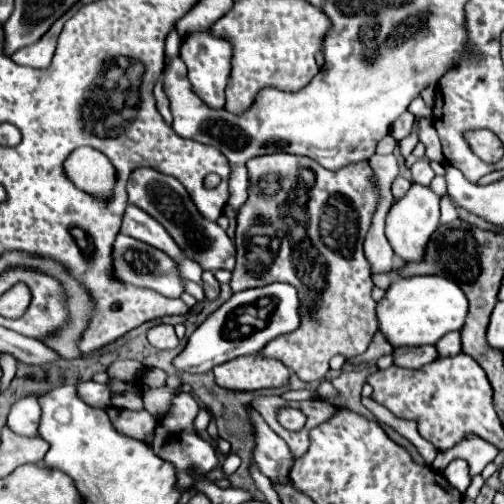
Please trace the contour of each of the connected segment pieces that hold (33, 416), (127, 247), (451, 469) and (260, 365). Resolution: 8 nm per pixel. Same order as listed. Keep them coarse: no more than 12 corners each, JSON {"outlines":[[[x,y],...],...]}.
{"outlines":[[[36,397],[16,401],[8,427],[16,435],[38,433],[40,405]],[[130,235],[112,247],[124,283],[184,293],[176,261]],[[454,459],[444,477],[464,493],[470,485],[470,467],[464,459]],[[259,353],[213,369],[226,389],[284,387],[290,371]]]}

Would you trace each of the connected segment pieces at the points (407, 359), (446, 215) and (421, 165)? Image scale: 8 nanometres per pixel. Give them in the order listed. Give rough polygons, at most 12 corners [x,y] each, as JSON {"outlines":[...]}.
{"outlines":[[[434,345],[398,347],[394,365],[420,369],[438,353]],[[448,195],[440,199],[440,223],[458,219],[456,205]],[[428,159],[410,167],[412,181],[428,185],[434,177]]]}

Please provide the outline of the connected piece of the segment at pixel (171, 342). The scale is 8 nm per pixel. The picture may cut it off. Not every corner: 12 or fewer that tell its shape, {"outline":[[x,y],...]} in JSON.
{"outline":[[156,325],[148,341],[156,349],[174,349],[178,337],[172,325]]}

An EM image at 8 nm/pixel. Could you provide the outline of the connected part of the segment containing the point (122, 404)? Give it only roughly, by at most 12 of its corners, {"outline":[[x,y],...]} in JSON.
{"outline":[[120,393],[112,399],[118,409],[142,409],[142,397]]}

